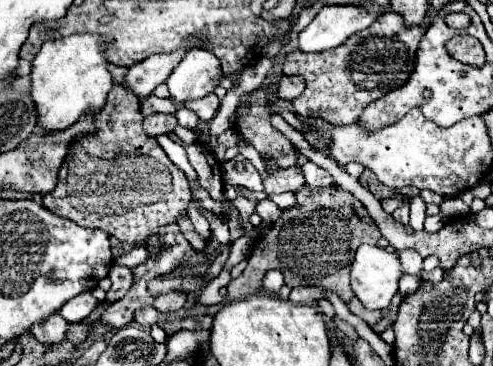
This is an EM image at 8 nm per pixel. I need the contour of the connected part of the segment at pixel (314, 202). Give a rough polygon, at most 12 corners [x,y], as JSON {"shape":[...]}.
{"shape":[[338,185],[298,205],[254,243],[242,295],[280,269],[348,303],[350,263],[382,235]]}

